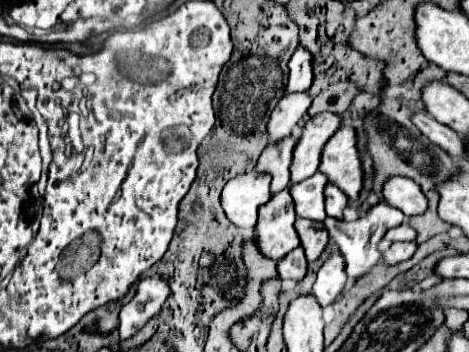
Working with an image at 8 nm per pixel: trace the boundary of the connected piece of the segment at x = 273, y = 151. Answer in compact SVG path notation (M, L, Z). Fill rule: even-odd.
M294 132L290 138L278 142L278 144L266 146L258 158L254 172L272 176L272 182L270 182L272 196L278 194L280 190L284 190L286 184L290 184L288 166L290 166L290 158L292 158L292 150L294 150L296 140L298 140L298 132Z

